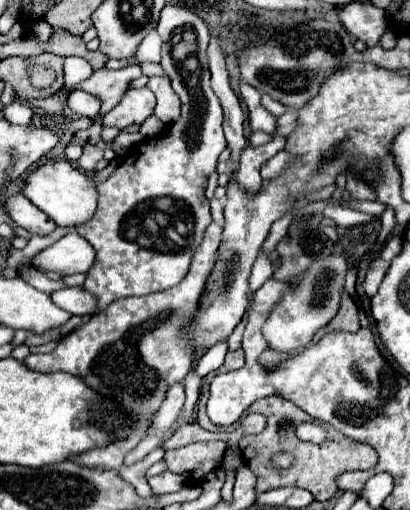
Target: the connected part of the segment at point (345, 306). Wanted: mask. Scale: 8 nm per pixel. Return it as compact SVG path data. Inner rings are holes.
M342 290L342 300L340 300L338 314L332 318L332 322L326 328L321 328L317 331L311 343L318 342L324 334L328 334L332 330L348 330L348 332L358 332L360 330L358 306L356 306L356 302L352 300L352 296L346 290Z

